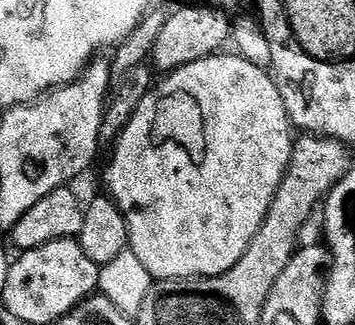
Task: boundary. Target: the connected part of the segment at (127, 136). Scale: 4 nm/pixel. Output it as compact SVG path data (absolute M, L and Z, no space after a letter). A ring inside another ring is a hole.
M225 55L208 56L199 62L191 62L158 79L155 86L149 89L147 98L139 102L139 110L135 110L131 122L127 122L127 126L121 131L121 136L112 149L113 161L105 168L106 189L104 188L104 191L109 199L117 204L127 222L129 248L135 254L135 258L139 258L139 262L147 266L147 270L157 282L193 280L196 276L218 276L231 270L231 266L235 266L235 262L239 262L239 258L247 254L247 246L251 246L251 242L261 233L261 227L267 218L271 202L283 182L293 153L295 129L289 122L287 106L283 106L283 98L279 98L279 90L275 86L273 77L266 69L247 62L242 56Z

